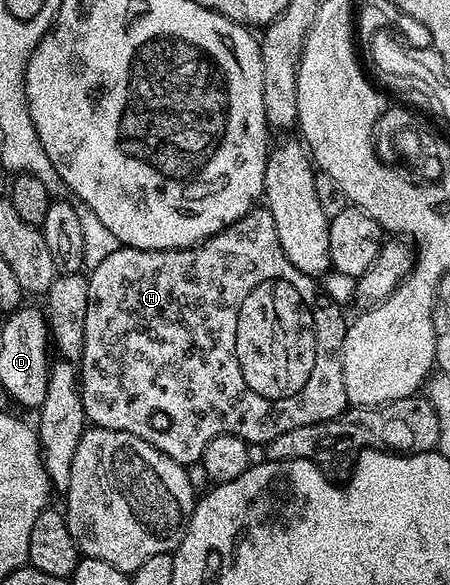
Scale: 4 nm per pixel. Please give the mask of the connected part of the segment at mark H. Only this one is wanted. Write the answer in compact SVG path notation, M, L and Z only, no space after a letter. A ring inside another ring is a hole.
M257 205L246 213L234 225L211 235L194 247L182 249L134 249L120 246L102 265L91 268L88 275L90 301L86 305L86 341L82 357L78 361L78 386L84 414L87 422L94 427L105 427L111 431L129 431L142 437L154 449L166 453L181 465L199 463L204 458L206 445L214 441L216 435L237 435L245 443L263 443L267 445L274 437L290 433L290 429L302 429L302 425L325 423L337 419L348 410L350 404L346 397L346 385L342 377L342 349L346 319L340 316L341 308L328 298L311 275L302 273L290 265L286 253L282 253L278 233L274 229L274 217L267 206ZM127 355L136 355L132 359L132 371L127 367ZM166 413L169 425L163 430L154 429L151 415Z

